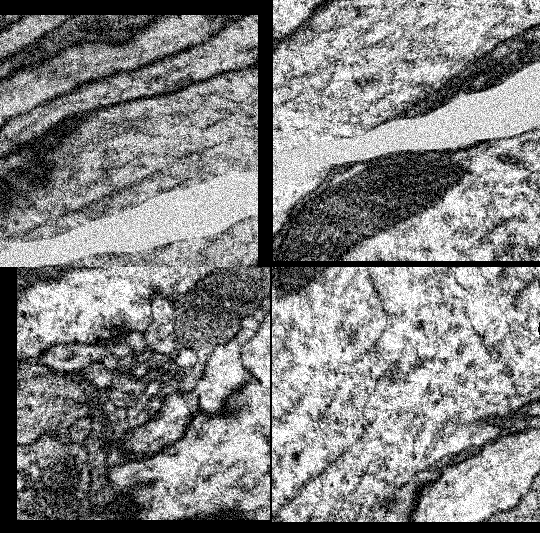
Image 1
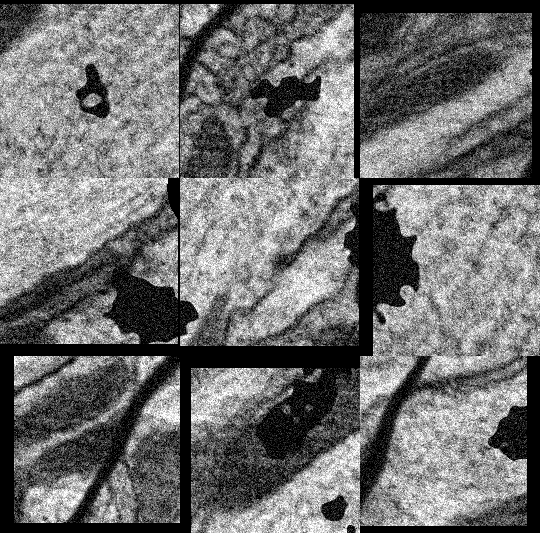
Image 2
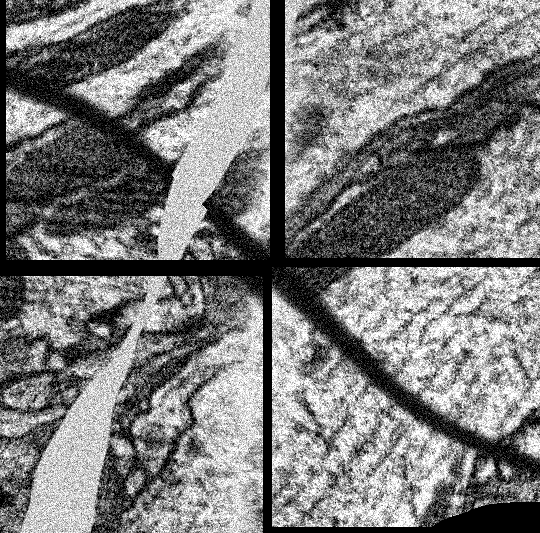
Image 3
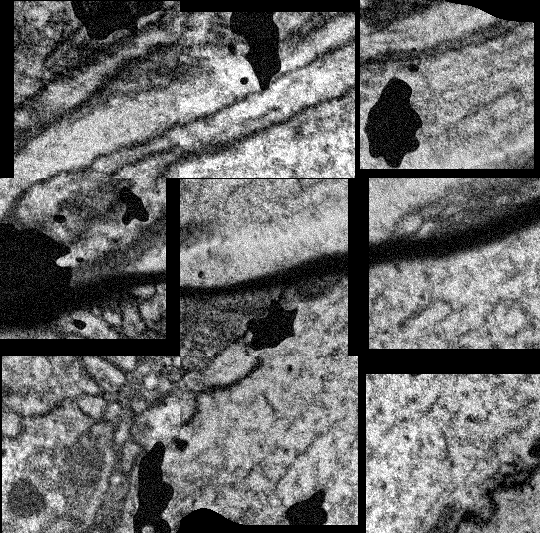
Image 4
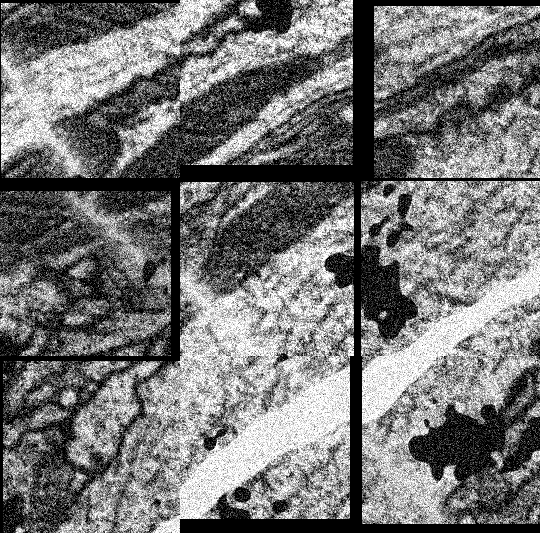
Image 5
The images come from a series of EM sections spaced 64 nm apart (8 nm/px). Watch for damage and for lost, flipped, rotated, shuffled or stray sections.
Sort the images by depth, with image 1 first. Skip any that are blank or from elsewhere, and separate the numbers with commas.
1, 4, 2, 3, 5

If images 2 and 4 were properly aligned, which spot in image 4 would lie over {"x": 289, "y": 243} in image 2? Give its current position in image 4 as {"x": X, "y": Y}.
{"x": 523, "y": 467}

